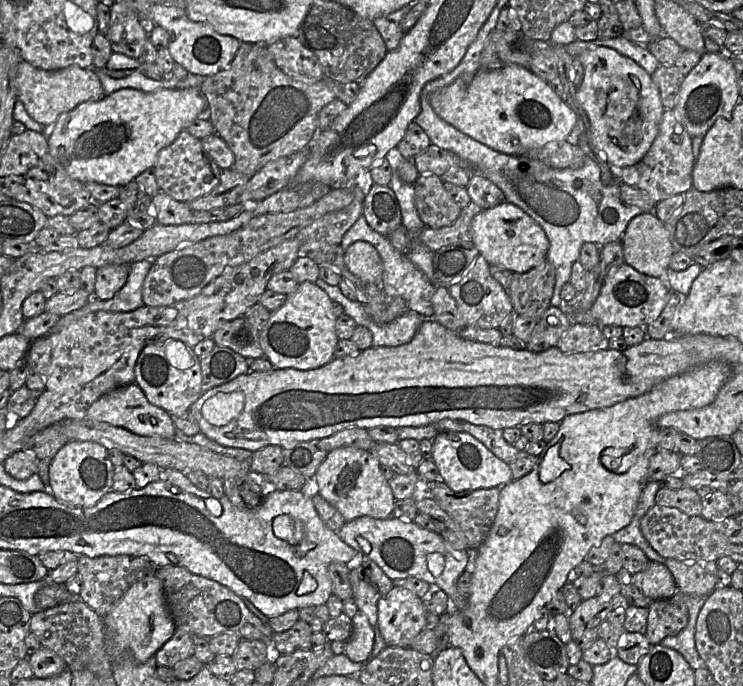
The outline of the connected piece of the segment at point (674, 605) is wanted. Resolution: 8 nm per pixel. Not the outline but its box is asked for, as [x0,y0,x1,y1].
[645,592,688,645]

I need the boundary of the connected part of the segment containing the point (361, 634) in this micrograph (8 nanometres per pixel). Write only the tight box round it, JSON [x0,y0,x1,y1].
[344,611,374,662]

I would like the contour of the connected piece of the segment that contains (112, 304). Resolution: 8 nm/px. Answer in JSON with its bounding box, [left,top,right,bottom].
[47,260,152,334]

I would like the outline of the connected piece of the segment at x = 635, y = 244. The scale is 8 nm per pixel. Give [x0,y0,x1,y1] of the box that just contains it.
[621,213,675,278]

